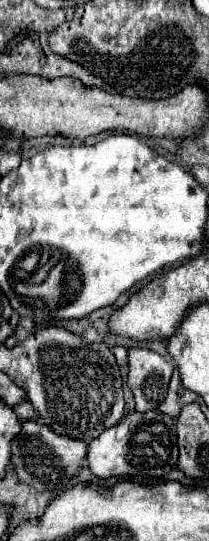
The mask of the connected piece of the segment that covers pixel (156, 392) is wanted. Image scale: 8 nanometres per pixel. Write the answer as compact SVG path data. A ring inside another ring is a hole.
M129 348L129 378L127 384L133 390L137 410L157 410L167 396L169 378L175 366L165 356L149 348Z

